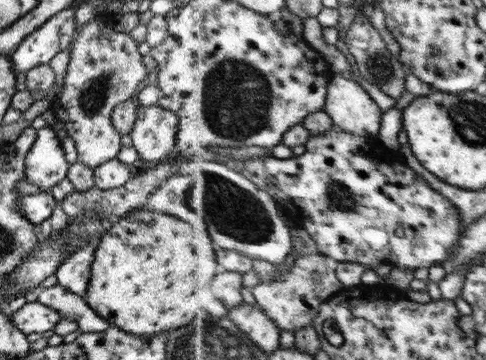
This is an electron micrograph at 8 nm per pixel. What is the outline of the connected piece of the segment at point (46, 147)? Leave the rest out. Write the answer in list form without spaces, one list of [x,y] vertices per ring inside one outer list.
[[[51,124],[37,130],[37,137],[25,158],[25,181],[49,192],[67,175],[70,164],[65,158],[61,140]]]

